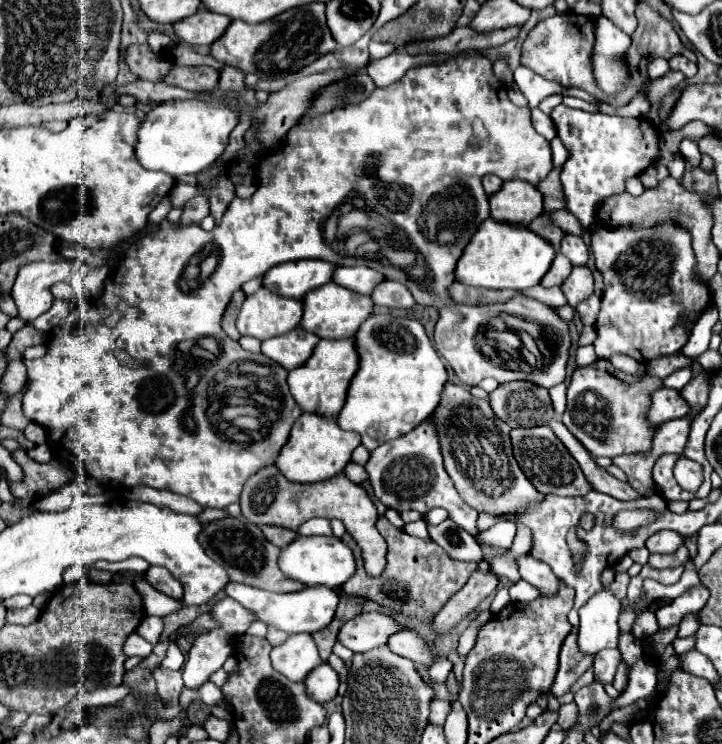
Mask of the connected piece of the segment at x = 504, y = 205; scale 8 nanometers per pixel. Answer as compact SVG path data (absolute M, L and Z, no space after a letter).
M504 181L504 189L490 197L490 215L502 223L528 227L542 213L542 193L528 181Z

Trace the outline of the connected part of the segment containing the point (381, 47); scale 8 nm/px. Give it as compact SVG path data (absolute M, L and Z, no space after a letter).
M371 41L369 43L369 55L370 59L378 59L389 55L394 52L394 47L390 43L379 43Z

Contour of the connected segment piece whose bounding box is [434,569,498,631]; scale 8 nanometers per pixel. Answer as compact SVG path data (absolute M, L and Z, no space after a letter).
M492 569L488 573L474 571L470 575L468 583L458 593L454 593L452 599L436 615L436 619L434 619L436 629L438 631L448 631L456 623L460 623L470 611L474 611L478 607L478 603L486 595L496 591L496 587L498 587L498 577L496 577L496 573Z

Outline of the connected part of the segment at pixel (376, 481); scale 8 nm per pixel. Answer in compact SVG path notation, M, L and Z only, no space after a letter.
M432 419L422 421L404 437L398 437L396 441L388 441L388 445L380 445L380 449L374 449L370 461L366 463L366 471L370 473L370 483L374 487L376 497L386 507L394 511L414 509L422 515L426 515L434 507L442 507L450 513L450 519L456 521L462 529L466 529L472 537L480 533L476 527L478 511L460 499L452 479L444 469L440 441L436 435L436 423Z

